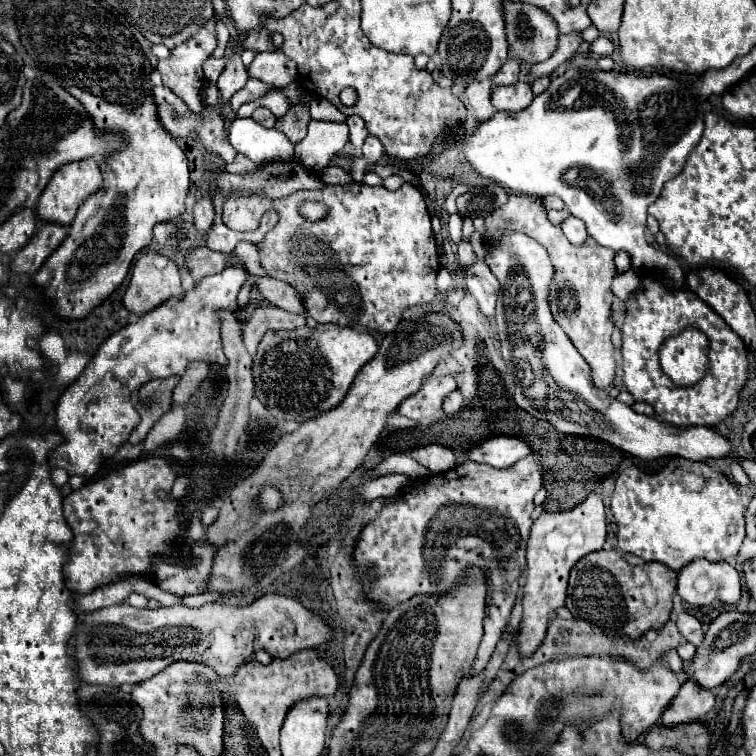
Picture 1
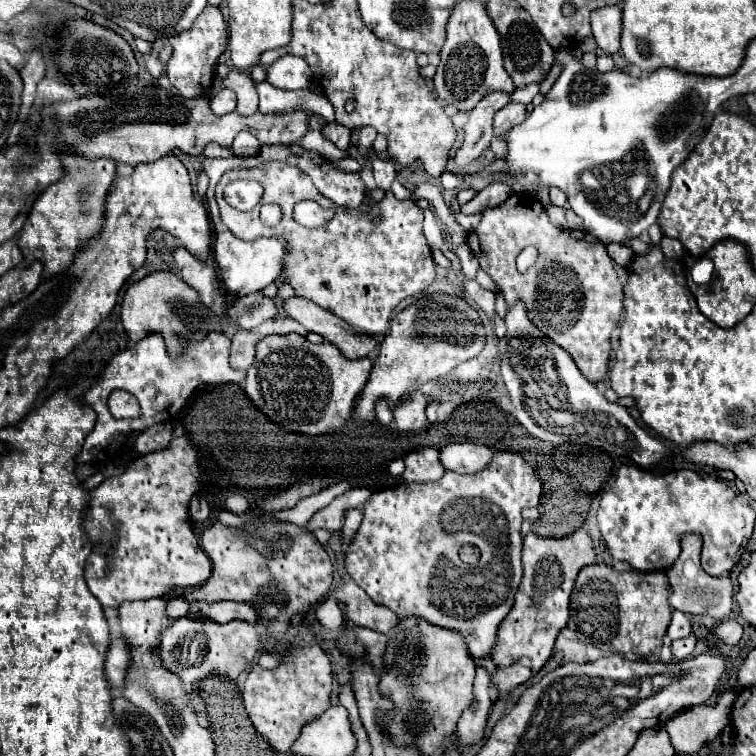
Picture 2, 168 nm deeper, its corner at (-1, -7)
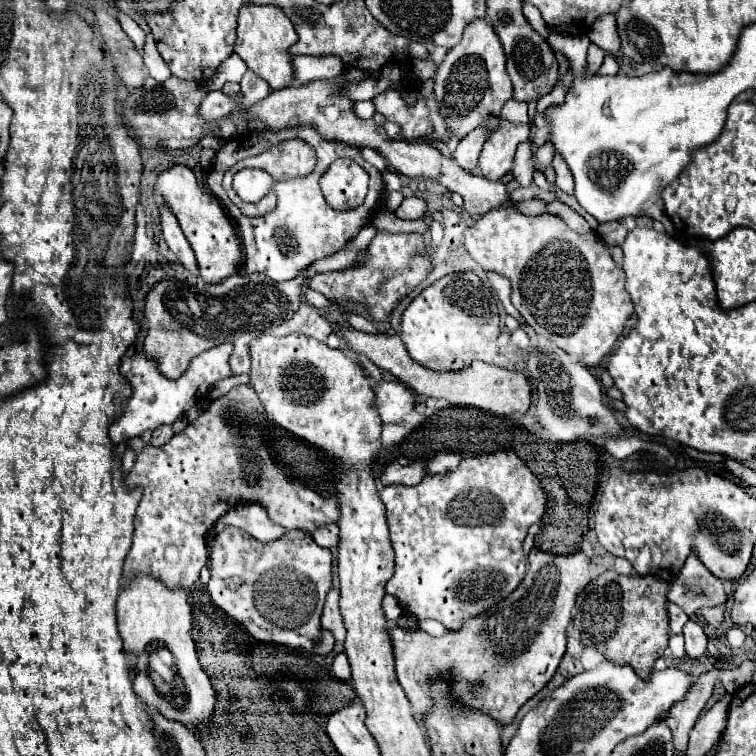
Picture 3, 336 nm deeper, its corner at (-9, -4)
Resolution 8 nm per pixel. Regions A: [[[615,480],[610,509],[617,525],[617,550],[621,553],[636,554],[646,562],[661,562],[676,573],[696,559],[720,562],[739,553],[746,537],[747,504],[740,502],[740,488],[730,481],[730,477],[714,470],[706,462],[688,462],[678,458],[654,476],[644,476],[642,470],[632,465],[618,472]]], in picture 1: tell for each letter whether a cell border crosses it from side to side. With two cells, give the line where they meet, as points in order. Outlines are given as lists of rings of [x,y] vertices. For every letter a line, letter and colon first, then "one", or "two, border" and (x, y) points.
A: one

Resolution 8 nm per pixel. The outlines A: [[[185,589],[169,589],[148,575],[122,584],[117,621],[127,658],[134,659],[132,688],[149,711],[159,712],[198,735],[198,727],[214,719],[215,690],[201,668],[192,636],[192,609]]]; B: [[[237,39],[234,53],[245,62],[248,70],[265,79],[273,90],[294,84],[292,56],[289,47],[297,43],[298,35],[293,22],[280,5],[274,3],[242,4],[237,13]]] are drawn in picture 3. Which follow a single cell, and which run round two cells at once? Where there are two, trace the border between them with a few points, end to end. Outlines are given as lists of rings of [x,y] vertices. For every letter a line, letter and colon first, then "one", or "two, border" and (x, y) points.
A: one
B: one

